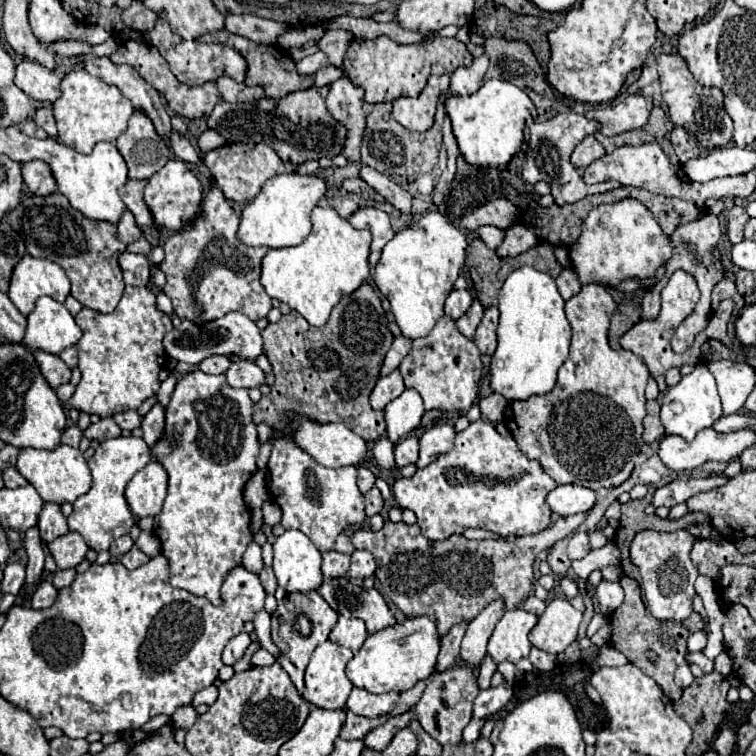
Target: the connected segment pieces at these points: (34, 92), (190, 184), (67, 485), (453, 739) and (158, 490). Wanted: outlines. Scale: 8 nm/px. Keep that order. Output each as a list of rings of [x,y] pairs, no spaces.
[[[22,61],[16,67],[14,83],[18,89],[22,89],[28,97],[32,97],[36,101],[54,103],[62,95],[60,77],[34,61]]]
[[[170,159],[158,173],[154,173],[144,189],[144,199],[148,201],[148,207],[152,209],[156,217],[156,227],[162,231],[178,231],[184,225],[188,225],[196,213],[200,211],[202,203],[202,183],[196,179],[196,175],[186,167],[180,159]]]
[[[58,445],[54,451],[38,451],[38,449],[20,449],[16,469],[36,487],[38,495],[44,501],[52,503],[74,503],[78,497],[88,493],[92,487],[92,475],[86,465],[86,459],[80,449],[68,447],[68,445]]]
[[[456,665],[446,671],[434,673],[428,677],[426,691],[422,693],[422,699],[414,707],[416,719],[424,727],[428,735],[432,735],[436,741],[442,745],[458,745],[462,741],[462,731],[472,719],[472,705],[478,695],[478,683],[476,683],[476,673],[472,671],[470,665]]]
[[[158,461],[140,469],[126,487],[126,501],[136,517],[156,517],[162,511],[168,493],[168,473]]]

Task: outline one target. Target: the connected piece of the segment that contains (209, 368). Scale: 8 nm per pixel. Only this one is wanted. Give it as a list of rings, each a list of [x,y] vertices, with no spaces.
[[[212,355],[208,359],[204,359],[198,369],[202,369],[204,373],[212,373],[212,375],[220,375],[220,373],[226,373],[226,369],[230,367],[230,359],[228,357],[222,357],[222,355]]]

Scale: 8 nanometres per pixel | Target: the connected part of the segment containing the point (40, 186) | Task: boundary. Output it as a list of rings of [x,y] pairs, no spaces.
[[[28,161],[22,165],[24,183],[34,195],[50,195],[56,191],[56,179],[44,161]]]

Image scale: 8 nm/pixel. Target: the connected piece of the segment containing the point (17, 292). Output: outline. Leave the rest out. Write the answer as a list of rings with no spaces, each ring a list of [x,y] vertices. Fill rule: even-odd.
[[[26,255],[18,261],[12,273],[8,297],[22,315],[30,315],[36,299],[42,295],[64,303],[70,295],[70,279],[60,265]]]

